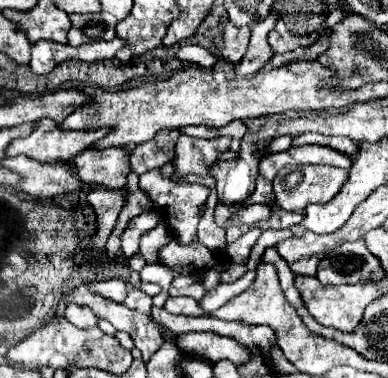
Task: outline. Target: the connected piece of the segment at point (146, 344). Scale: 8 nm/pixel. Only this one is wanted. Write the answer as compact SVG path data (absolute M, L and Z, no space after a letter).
M86 284L78 286L70 294L68 302L90 306L98 318L106 318L108 322L114 324L116 330L128 332L134 340L134 346L142 352L144 362L148 362L152 358L152 354L164 344L160 324L154 322L150 314L130 310L126 304L118 304L118 302L106 300L98 294L92 294Z

